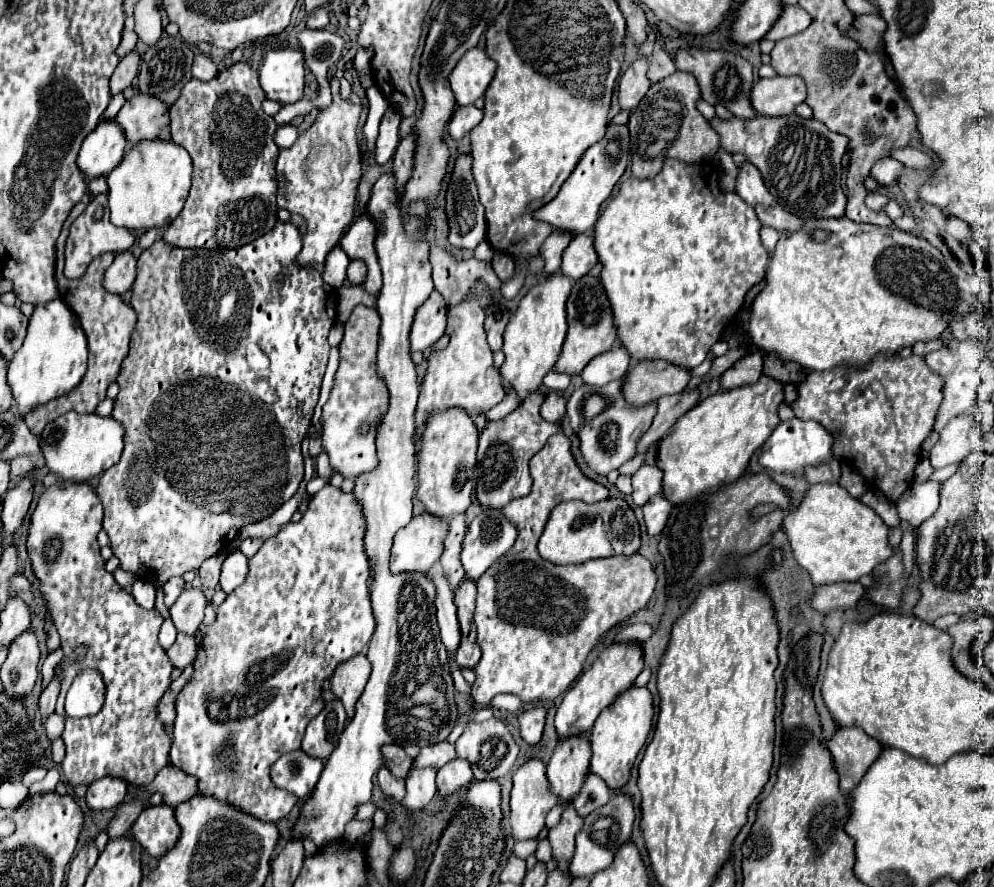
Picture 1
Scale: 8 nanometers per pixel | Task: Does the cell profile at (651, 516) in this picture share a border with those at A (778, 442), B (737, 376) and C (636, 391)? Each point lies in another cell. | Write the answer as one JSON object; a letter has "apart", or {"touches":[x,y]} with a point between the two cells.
{"A":"apart","B":"apart","C":"apart"}

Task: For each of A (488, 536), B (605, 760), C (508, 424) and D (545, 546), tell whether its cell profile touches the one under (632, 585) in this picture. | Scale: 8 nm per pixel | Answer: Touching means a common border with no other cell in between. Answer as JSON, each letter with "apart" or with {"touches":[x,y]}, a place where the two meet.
{"A":{"touches":[511,545]},"B":"apart","C":{"touches":[529,471]},"D":{"touches":[588,560]}}

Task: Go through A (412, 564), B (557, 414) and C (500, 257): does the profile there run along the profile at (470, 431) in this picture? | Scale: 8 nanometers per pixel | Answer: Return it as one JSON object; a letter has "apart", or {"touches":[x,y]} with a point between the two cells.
{"A":{"touches":[434,516]},"B":"apart","C":"apart"}

